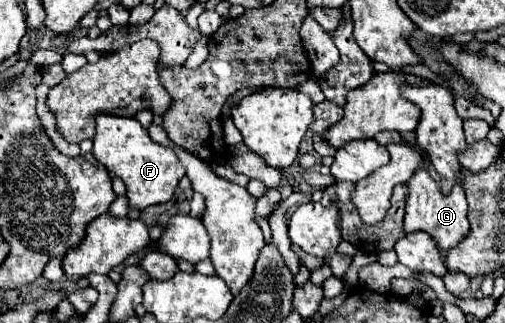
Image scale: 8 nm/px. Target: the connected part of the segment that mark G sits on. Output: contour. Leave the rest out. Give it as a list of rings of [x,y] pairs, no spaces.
[[[419,170],[409,182],[409,196],[407,196],[407,210],[405,210],[405,226],[403,230],[407,234],[415,230],[427,232],[441,250],[443,258],[445,254],[455,248],[467,234],[469,234],[469,220],[467,220],[467,200],[465,192],[461,188],[453,188],[449,196],[445,196],[439,190],[439,184],[427,174],[427,170]]]

